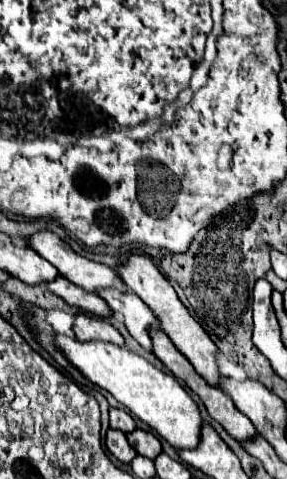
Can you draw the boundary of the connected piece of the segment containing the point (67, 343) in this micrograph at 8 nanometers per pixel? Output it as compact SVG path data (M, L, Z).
M56 335L56 345L94 385L110 391L122 405L130 409L132 415L150 423L152 429L160 433L174 449L194 449L200 443L204 419L200 415L198 403L184 391L174 375L164 373L150 365L144 357L132 353L126 347L118 347L104 341L76 341L66 335Z

